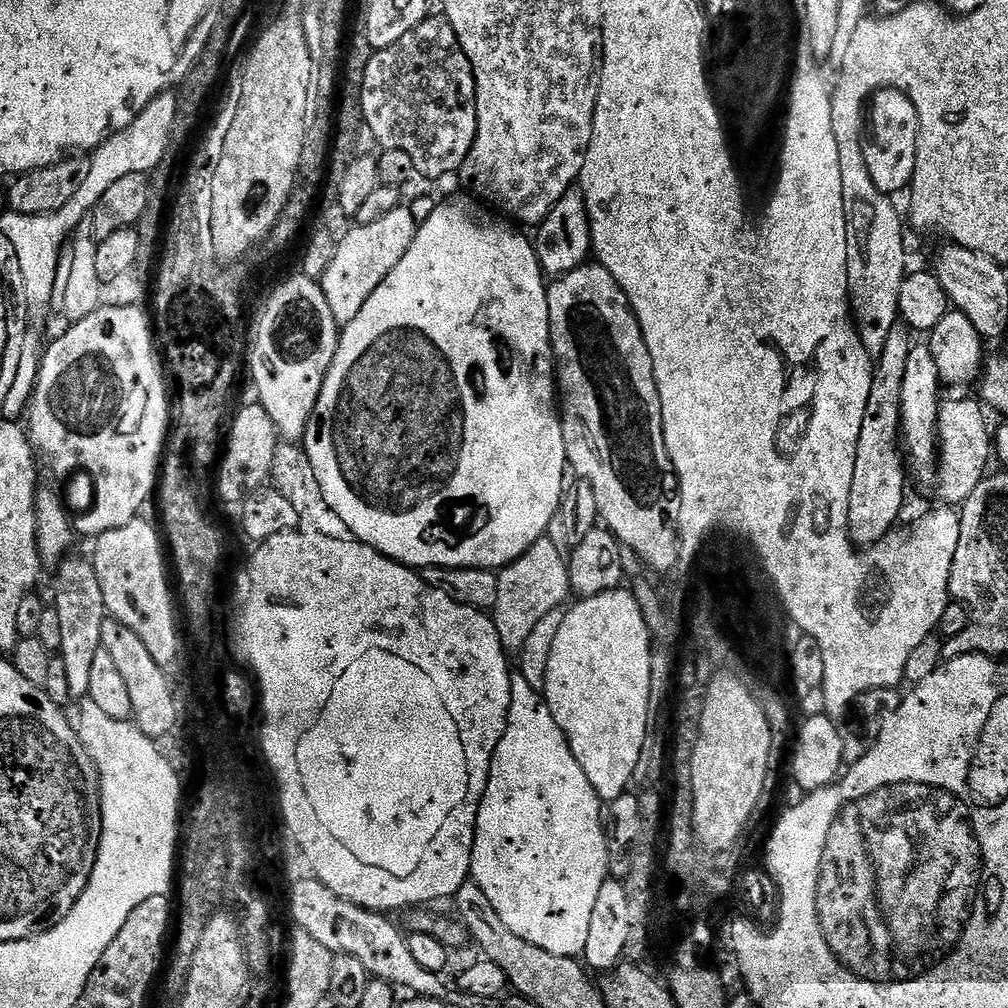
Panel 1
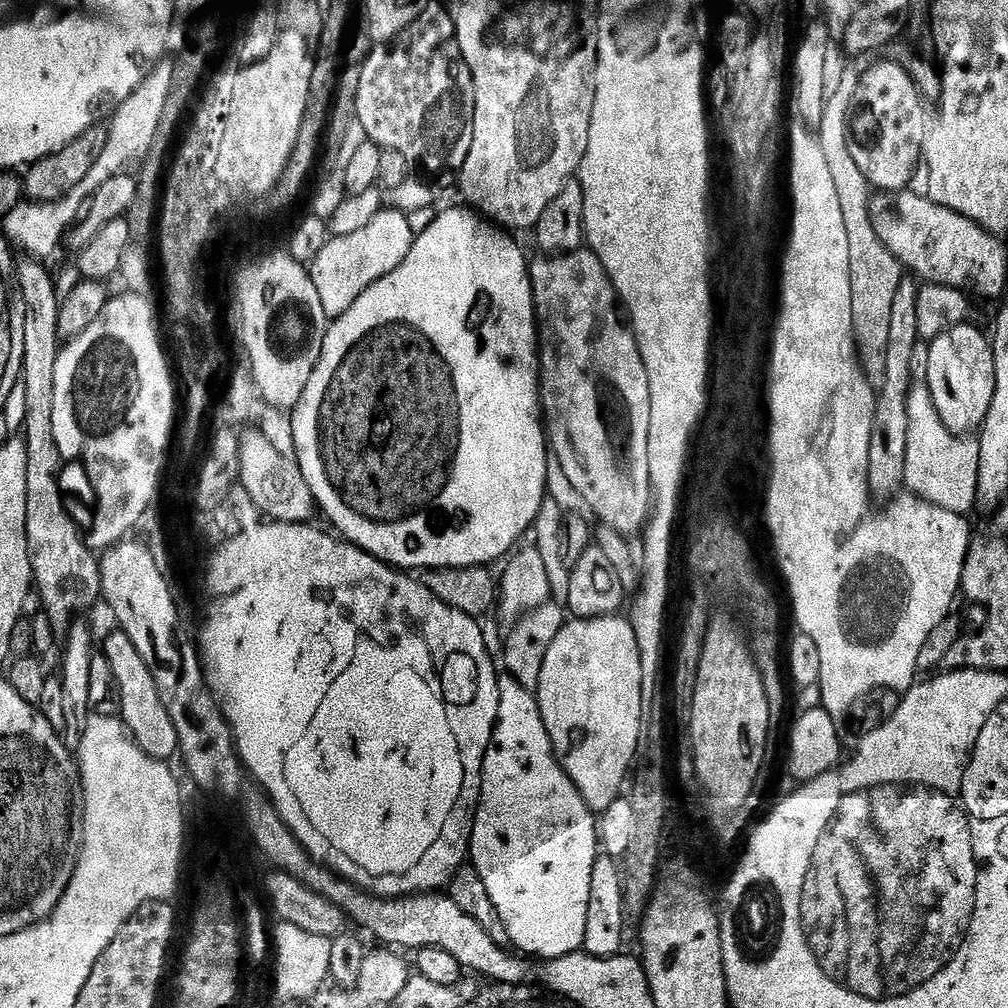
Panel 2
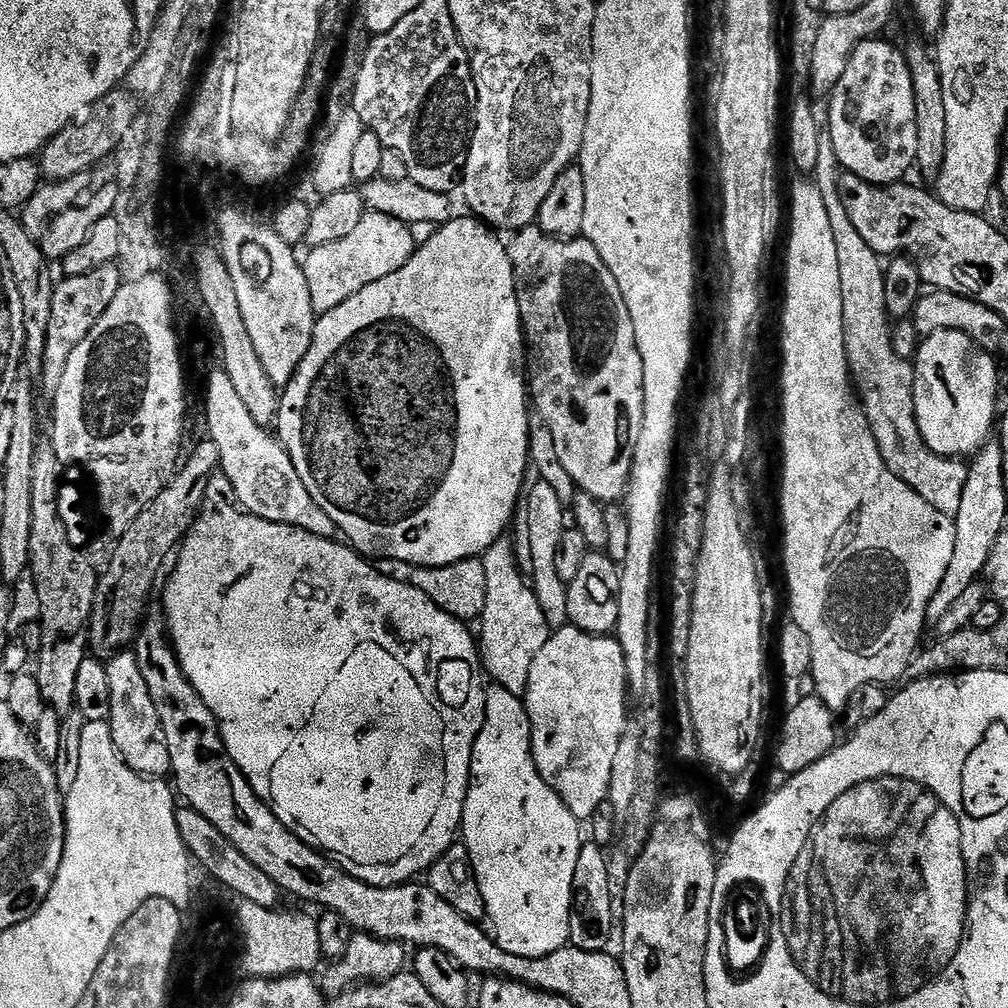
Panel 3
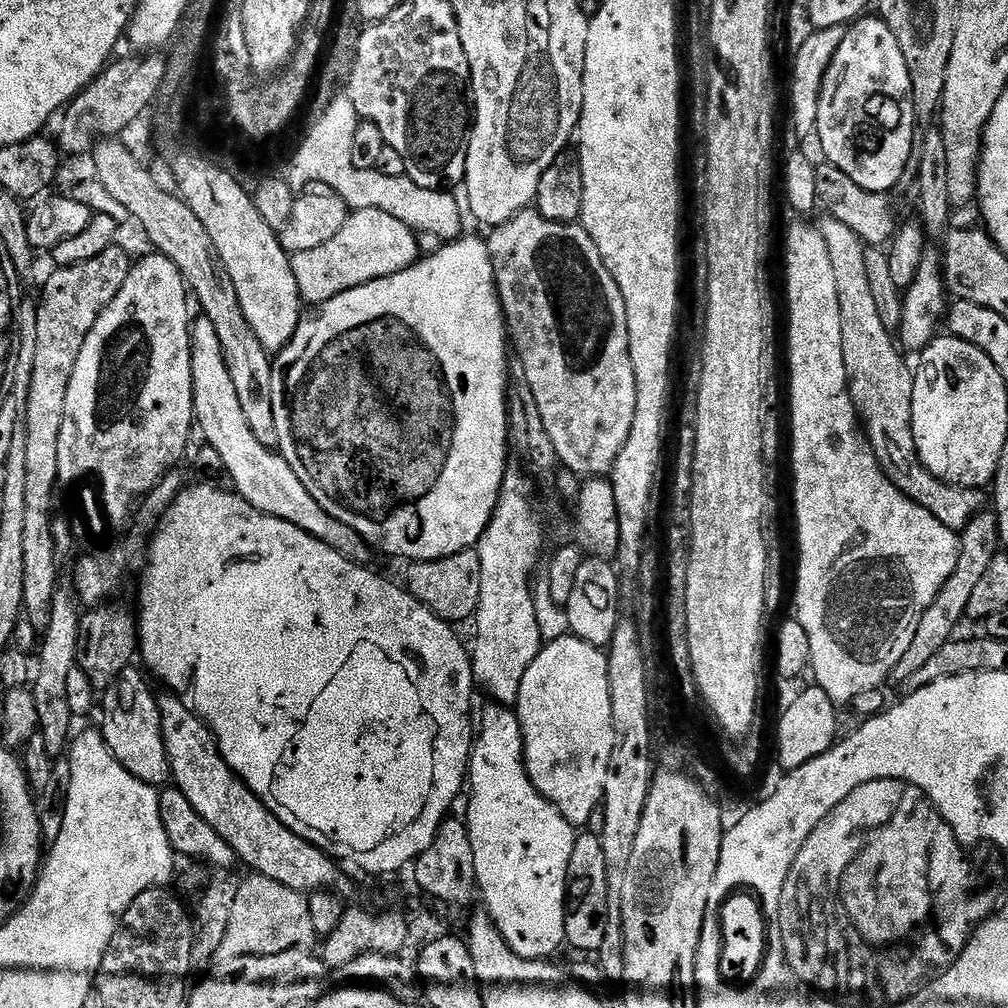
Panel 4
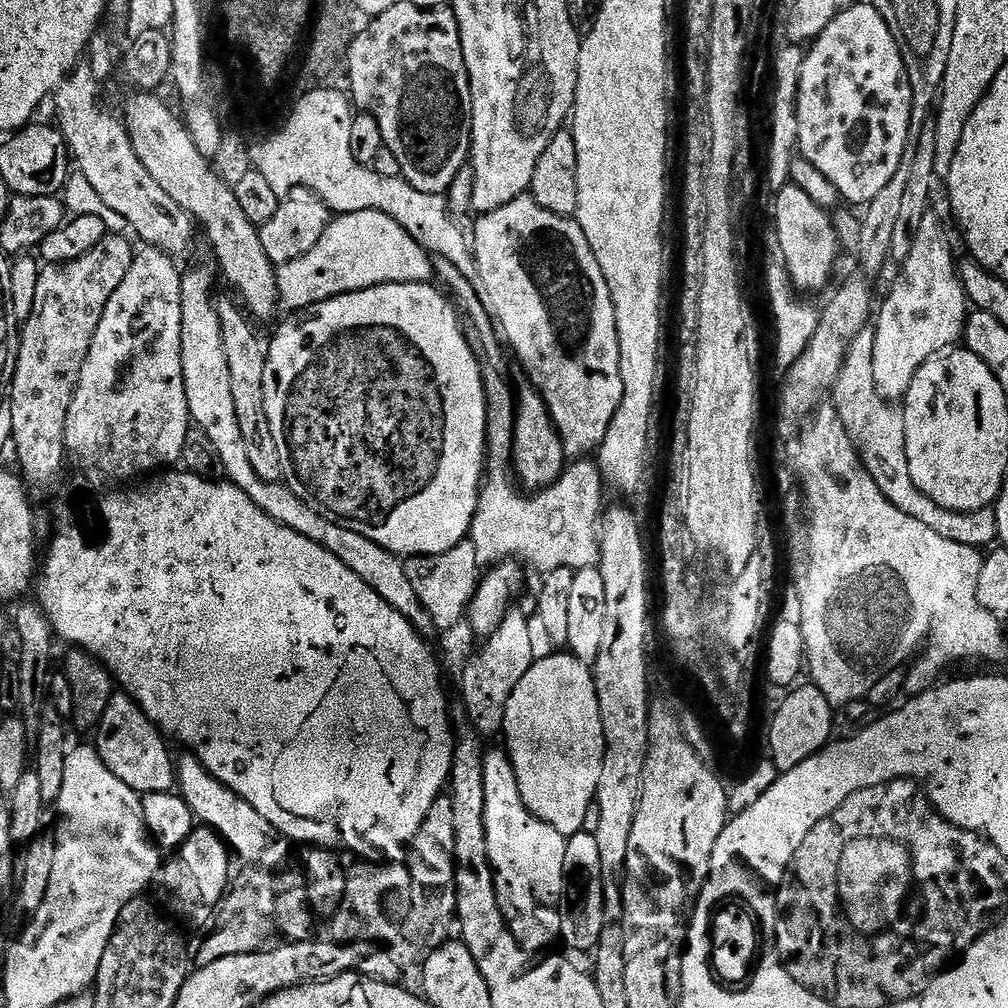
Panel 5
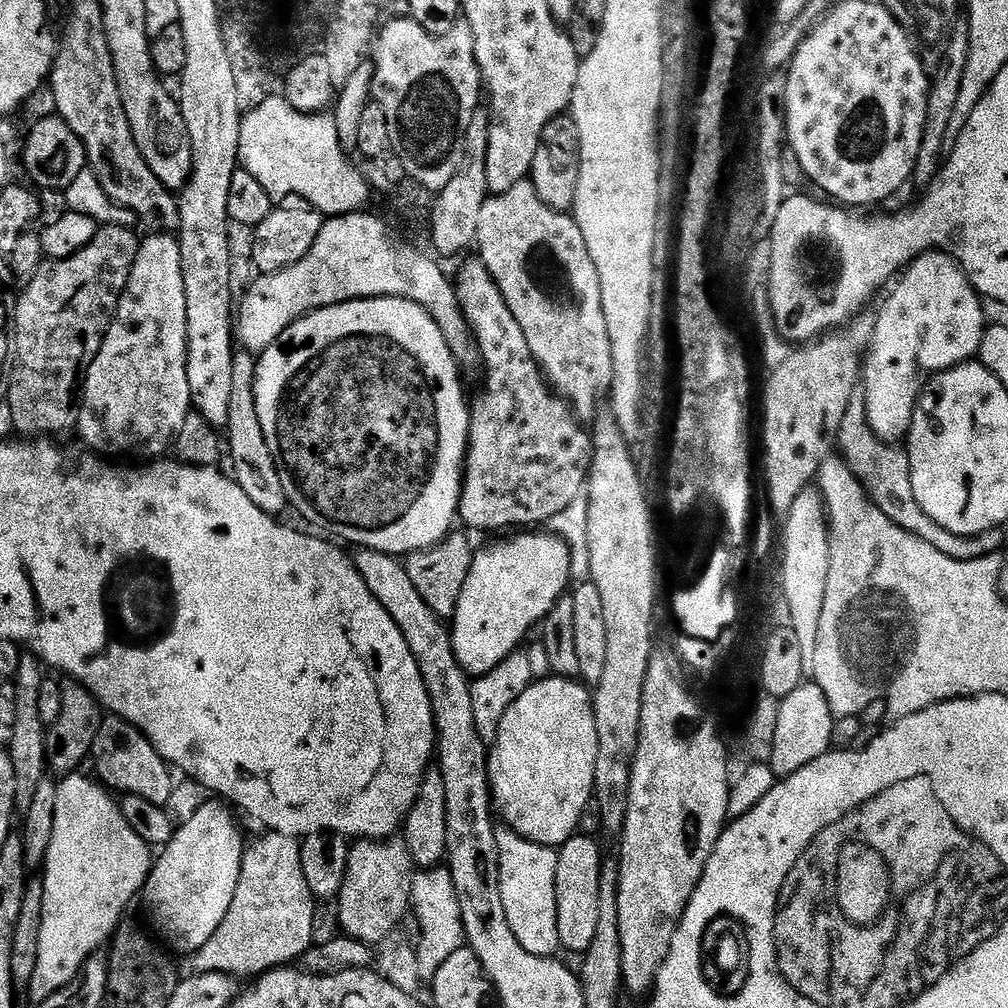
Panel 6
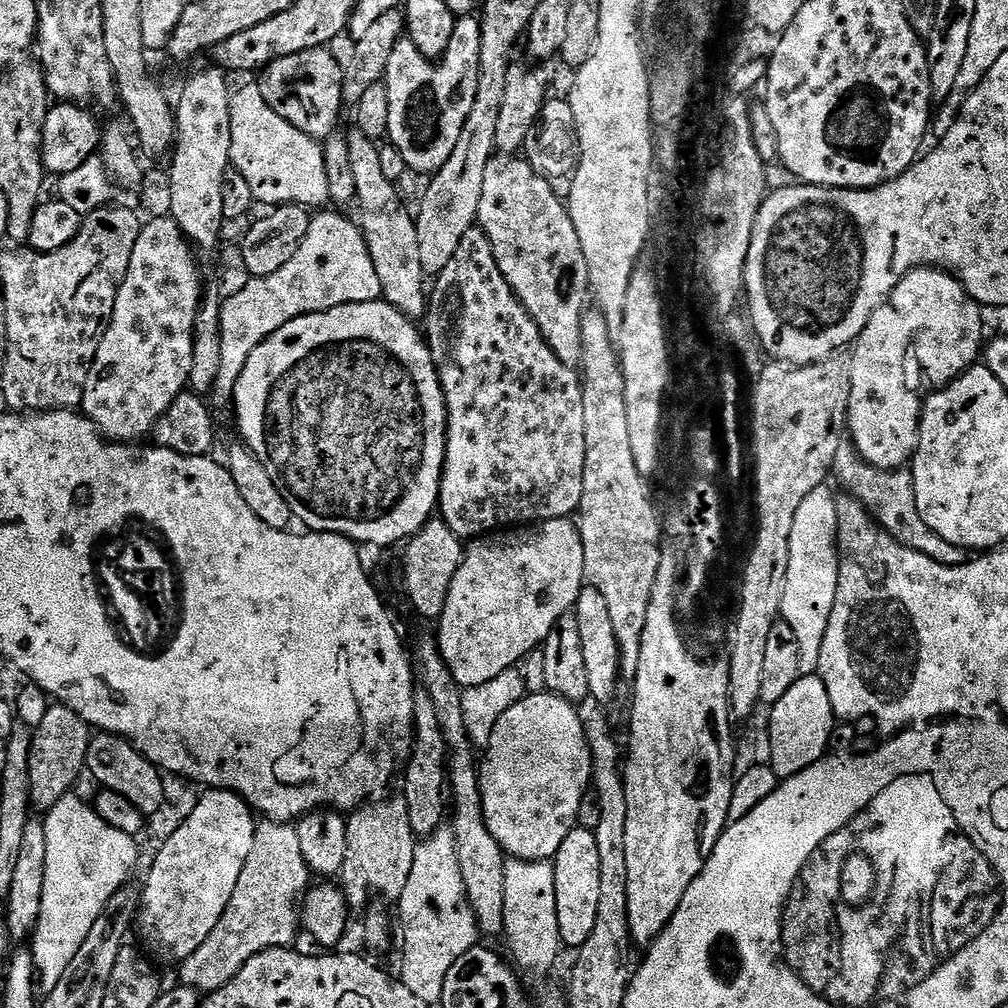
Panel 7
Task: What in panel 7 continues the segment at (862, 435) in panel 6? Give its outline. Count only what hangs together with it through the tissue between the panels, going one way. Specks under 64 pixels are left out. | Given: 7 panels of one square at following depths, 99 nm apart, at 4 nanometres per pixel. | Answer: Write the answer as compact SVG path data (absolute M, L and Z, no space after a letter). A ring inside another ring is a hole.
M845 438L840 441L838 454L834 454L832 472L840 479L840 484L844 487L841 489L855 500L859 500L864 509L876 519L877 524L886 529L898 542L902 542L907 548L913 548L934 558L934 562L942 562L946 566L968 563L969 549L954 546L954 542L946 542L946 538L934 534L934 530L930 530L930 526L926 526L926 522L922 522L922 514L918 514L918 506L914 498L912 473L907 467L879 468L874 466L861 456L851 439Z

